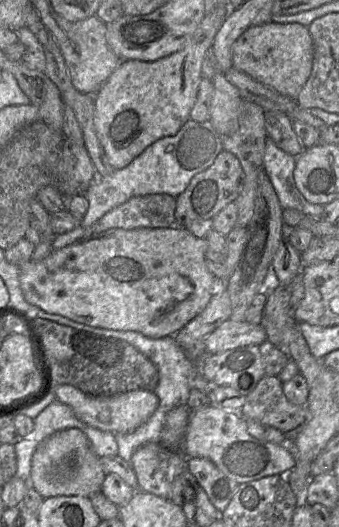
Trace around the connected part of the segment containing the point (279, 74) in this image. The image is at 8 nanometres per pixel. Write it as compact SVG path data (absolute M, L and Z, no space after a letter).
M269 21L246 30L233 44L232 67L291 99L305 86L313 66L314 45L308 27Z

